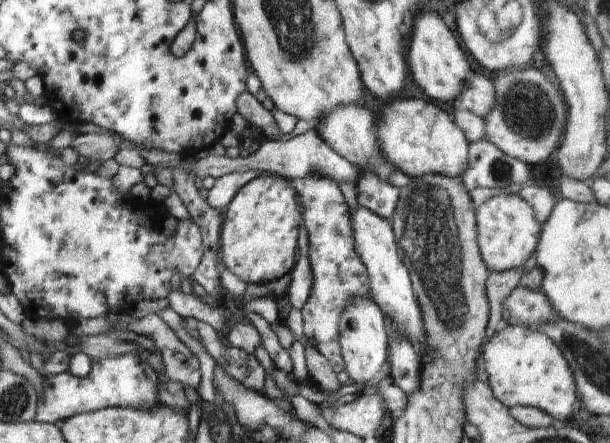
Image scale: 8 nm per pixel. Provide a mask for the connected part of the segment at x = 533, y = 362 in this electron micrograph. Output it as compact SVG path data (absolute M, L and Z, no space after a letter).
M509 324L501 331L495 332L483 345L482 360L493 395L506 408L533 406L543 410L557 421L567 421L567 418L571 416L573 404L577 400L573 372L555 342L543 332L527 326L512 326Z

